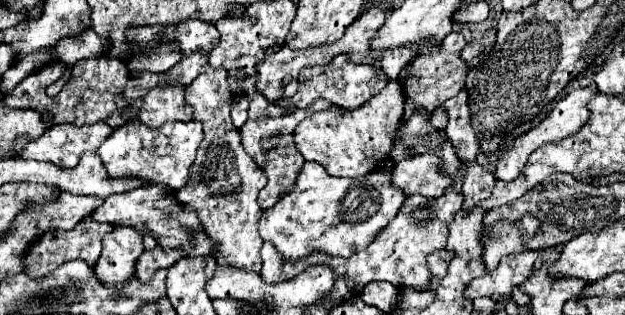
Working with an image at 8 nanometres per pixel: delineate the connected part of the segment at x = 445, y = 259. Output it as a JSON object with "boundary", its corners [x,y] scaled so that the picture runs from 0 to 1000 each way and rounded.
{"boundary":[[[701,797],[701,803],[691,803],[685,816],[685,841],[688,841],[688,860],[691,860],[691,892],[682,917],[694,917],[694,905],[714,873],[714,854],[717,854],[717,835],[723,829],[723,803],[720,797]]]}

